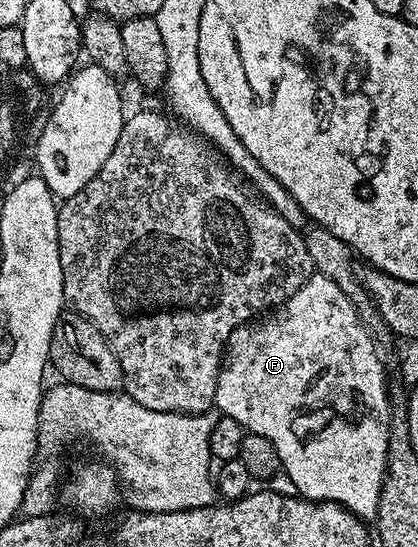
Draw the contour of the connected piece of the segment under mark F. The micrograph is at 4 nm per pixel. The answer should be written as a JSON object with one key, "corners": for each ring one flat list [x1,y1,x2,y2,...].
{"corners":[[314,274,310,276,307,283,299,286,299,290,295,290,295,294,291,294,291,298,287,298,278,307,272,309,264,319,257,323,249,327,242,326,229,335,229,341,225,344,221,369,217,375,213,404,222,416,235,418,235,422,239,422,246,433,254,432,272,442,281,459,284,475,289,475,290,482,297,487,294,488,296,495,306,500,338,504,349,512,355,513,362,520,372,521,377,515,379,494,383,486,385,463,387,462,389,386,385,361,381,353,377,351,372,336,357,317,355,306,351,306,347,294,343,294,343,290,339,290,339,286,335,286,335,282,331,282,331,278,323,278]]}

